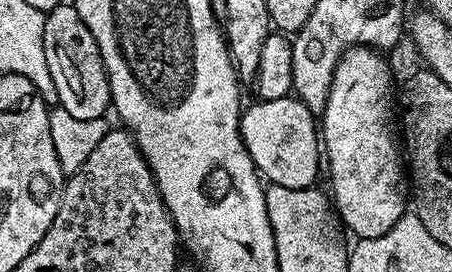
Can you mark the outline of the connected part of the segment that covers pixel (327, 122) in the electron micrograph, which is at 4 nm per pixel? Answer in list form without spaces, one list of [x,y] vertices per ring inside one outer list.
[[[355,47],[338,62],[328,91],[326,108],[320,115],[320,141],[324,146],[324,161],[330,164],[333,180],[332,203],[337,216],[358,239],[376,239],[392,227],[408,211],[408,181],[404,176],[404,153],[394,142],[396,125],[396,89],[390,86],[390,65],[379,50]]]

